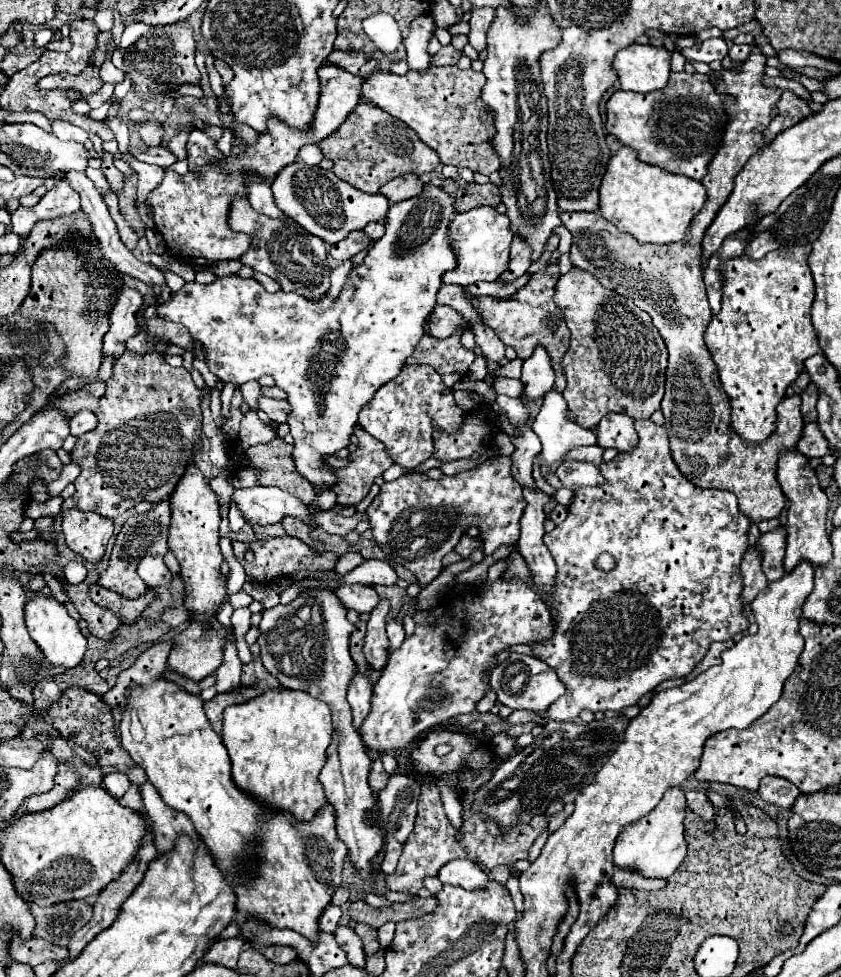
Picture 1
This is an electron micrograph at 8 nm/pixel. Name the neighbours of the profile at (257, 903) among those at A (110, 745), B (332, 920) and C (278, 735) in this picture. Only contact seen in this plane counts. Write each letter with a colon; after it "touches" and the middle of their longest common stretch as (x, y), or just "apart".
A: touches (133, 760)
B: touches (319, 916)
C: touches (255, 796)

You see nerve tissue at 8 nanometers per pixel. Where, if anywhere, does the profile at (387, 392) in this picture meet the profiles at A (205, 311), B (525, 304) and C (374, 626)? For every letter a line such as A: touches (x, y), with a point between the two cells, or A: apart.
A: touches (377, 390)
B: apart
C: apart

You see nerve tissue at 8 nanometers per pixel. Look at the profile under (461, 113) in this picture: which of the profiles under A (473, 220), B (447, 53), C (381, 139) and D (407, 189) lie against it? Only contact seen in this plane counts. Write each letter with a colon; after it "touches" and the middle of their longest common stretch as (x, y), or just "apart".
A: apart
B: touches (444, 65)
C: touches (406, 124)
D: apart

